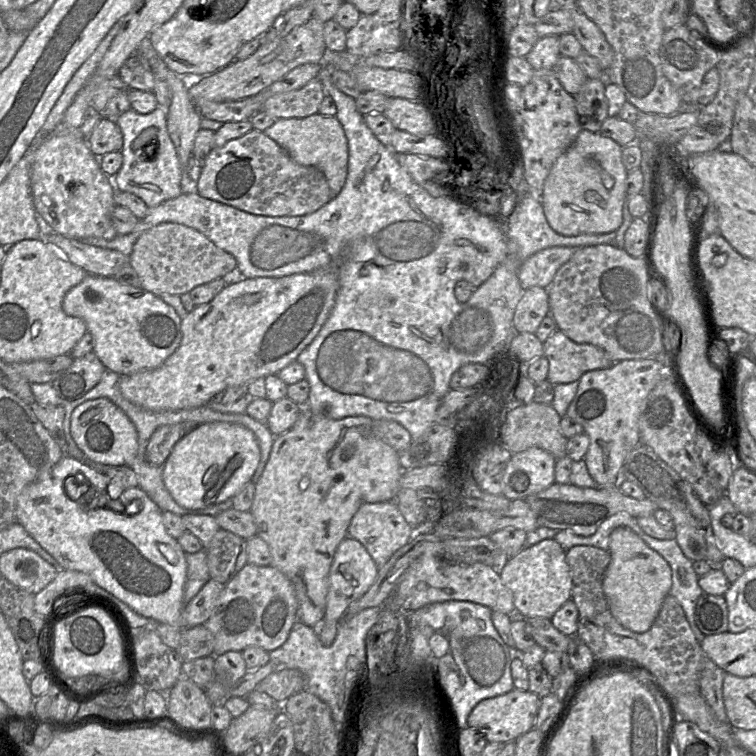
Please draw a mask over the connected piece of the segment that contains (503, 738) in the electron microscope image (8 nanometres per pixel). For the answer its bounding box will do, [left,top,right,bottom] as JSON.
[467,688,540,743]

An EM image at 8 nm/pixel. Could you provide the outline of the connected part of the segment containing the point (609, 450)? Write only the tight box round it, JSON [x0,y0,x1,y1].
[565,358,659,487]

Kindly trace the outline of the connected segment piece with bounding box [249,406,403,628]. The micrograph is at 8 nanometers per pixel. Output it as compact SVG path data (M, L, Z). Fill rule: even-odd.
M302 406L294 425L285 433L275 436L269 458L264 470L256 482L255 493L250 513L253 515L257 535L268 545L272 562L271 566L282 572L291 582L298 601L298 620L305 625L318 628L325 616L326 598L329 588L329 571L339 544L348 536L348 528L353 516L364 503L379 503L393 500L399 492L403 470L399 463L398 452L374 434L374 420L367 416L349 416L331 419L322 414L314 414Z

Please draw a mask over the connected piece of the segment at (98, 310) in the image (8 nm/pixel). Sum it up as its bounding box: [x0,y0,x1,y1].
[62,274,182,376]

